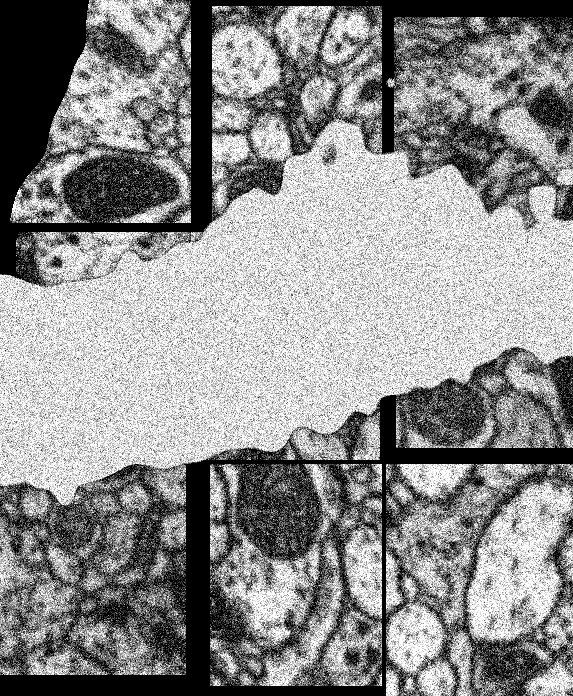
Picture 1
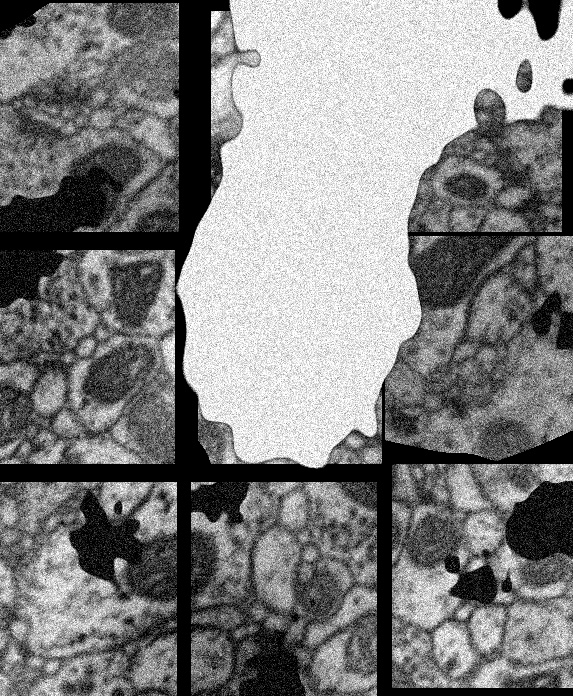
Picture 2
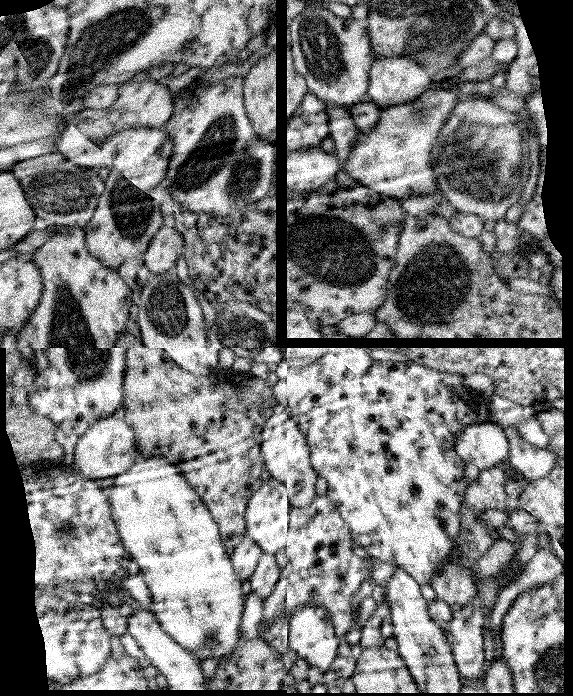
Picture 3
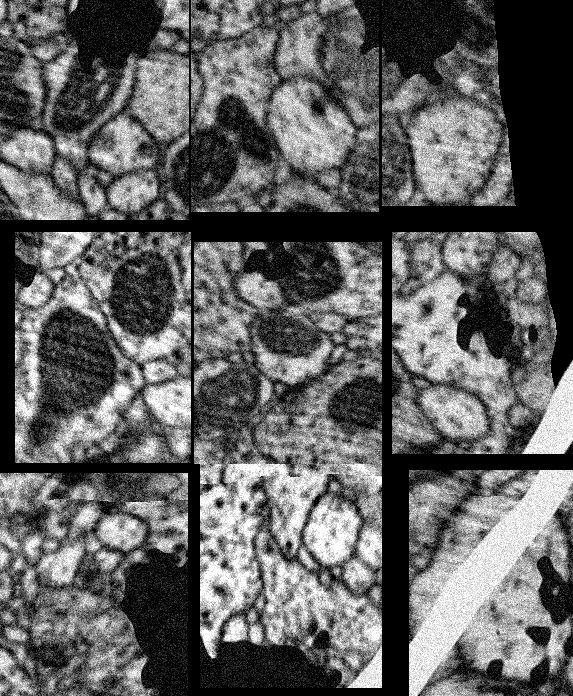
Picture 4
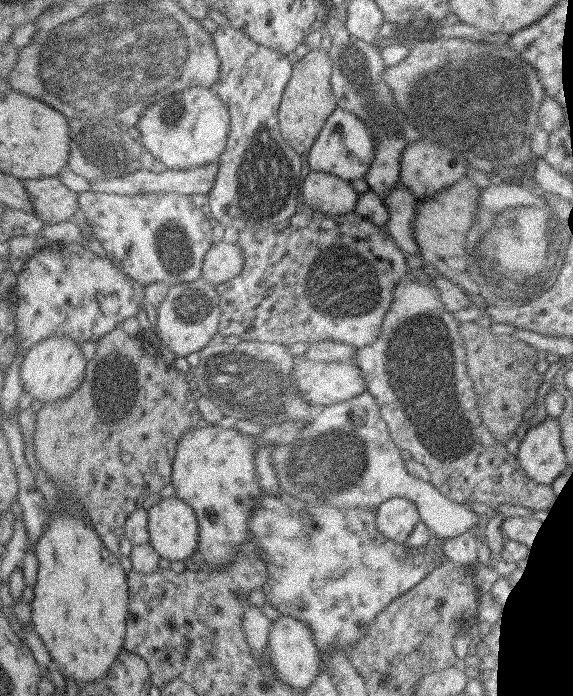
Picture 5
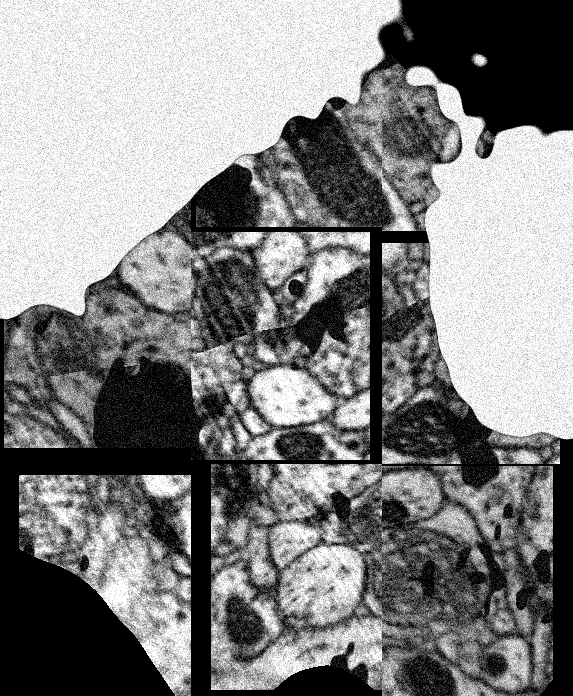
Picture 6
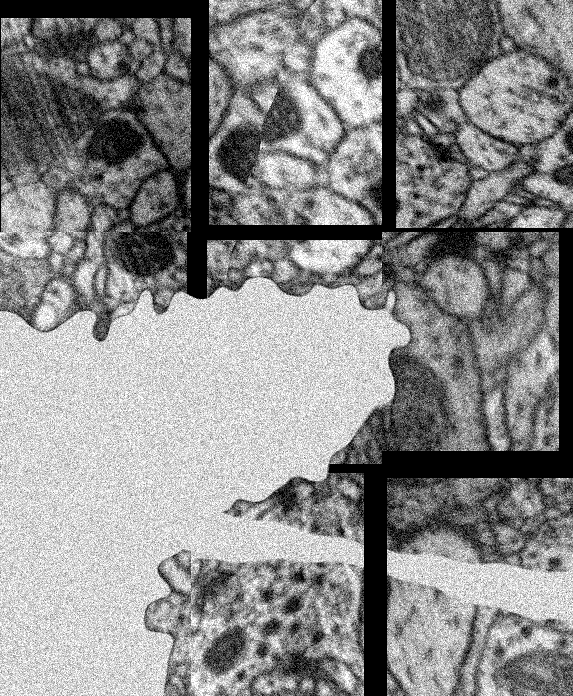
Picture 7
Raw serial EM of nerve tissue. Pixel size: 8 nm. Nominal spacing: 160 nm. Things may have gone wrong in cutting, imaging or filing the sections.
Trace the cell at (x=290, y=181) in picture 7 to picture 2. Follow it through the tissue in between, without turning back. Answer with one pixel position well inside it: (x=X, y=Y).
(x=48, y=397)

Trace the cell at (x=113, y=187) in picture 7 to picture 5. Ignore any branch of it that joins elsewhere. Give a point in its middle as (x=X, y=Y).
(x=343, y=146)

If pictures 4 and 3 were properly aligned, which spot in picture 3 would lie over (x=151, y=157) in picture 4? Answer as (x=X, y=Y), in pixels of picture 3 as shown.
(x=293, y=142)

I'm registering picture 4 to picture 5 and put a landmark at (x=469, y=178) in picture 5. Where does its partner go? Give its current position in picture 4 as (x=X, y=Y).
(x=0, y=171)

